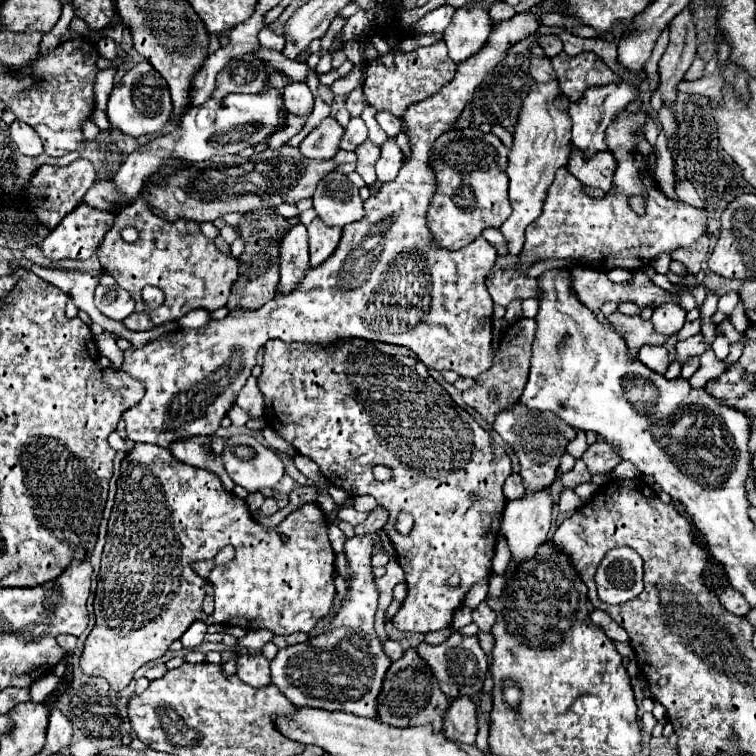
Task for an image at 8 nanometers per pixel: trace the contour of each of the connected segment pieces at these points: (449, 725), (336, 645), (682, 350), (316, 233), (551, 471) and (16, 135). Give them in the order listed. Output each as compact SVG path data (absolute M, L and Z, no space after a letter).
M459 698L451 702L443 722L443 734L453 742L475 744L477 716L475 716L475 704L469 698Z
M377 530L375 534L355 536L345 542L349 590L341 600L343 606L339 608L337 616L331 618L325 632L309 638L303 644L279 650L271 660L271 682L293 704L343 710L365 718L377 718L377 696L383 688L383 676L391 666L391 658L383 652L383 642L373 628L379 590L371 566L371 552L375 538L379 538L381 534L383 530Z
M695 334L691 338L685 338L677 342L677 360L685 362L691 356L701 356L707 350L707 342L701 334Z
M315 218L309 226L309 250L311 250L311 266L317 266L325 262L331 252L335 252L339 240L341 240L341 228L325 226L323 220Z
M511 404L509 408L501 410L495 416L493 428L499 432L499 436L517 452L521 462L521 478L525 482L527 492L537 492L545 486L551 486L551 482L557 476L559 460L567 450L567 444L577 436L577 430L569 424L563 424L555 412L531 412L525 404Z
M15 120L9 126L9 130L11 130L11 138L17 144L21 154L25 154L25 156L39 156L39 154L43 154L43 144L39 140L39 134L29 124L23 124L21 120Z

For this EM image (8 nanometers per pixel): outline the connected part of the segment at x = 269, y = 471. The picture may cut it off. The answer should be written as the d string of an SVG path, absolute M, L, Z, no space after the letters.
M249 434L229 436L221 458L231 480L247 492L273 488L285 474L285 466L279 456Z

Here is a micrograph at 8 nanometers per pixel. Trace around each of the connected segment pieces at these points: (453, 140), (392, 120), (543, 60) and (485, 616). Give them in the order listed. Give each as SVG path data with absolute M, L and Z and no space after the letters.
M453 128L431 146L431 168L435 172L437 192L427 210L427 226L435 246L459 250L479 238L485 228L499 228L511 216L507 196L509 178L505 174L507 148L497 136L485 134L479 128Z
M377 112L379 126L387 132L387 136L397 136L401 132L401 120L397 116L391 116L389 112Z
M533 56L531 58L531 64L529 64L529 72L531 76L537 80L537 82L551 82L551 80L557 80L555 76L555 70L549 62L547 56Z
M481 602L473 610L473 622L479 626L481 632L491 632L491 626L495 624L495 612L485 602Z

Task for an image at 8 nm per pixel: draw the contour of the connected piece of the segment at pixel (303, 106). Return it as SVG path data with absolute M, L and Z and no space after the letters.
M293 82L285 88L283 100L285 100L287 112L297 114L297 116L307 116L313 110L313 102L315 102L309 86L299 84L299 82Z

